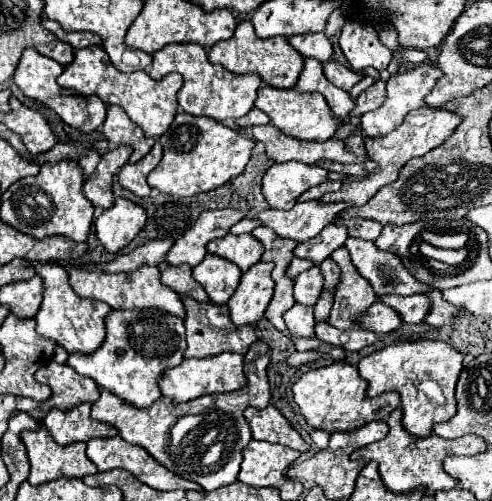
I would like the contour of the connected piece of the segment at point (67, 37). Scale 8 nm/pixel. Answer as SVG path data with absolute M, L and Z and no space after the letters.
M43 17L41 23L43 23L45 29L49 29L51 33L55 33L61 41L69 43L73 49L81 49L81 47L89 47L89 45L97 45L97 43L101 45L101 39L97 35L89 33L89 31L73 31L73 33L69 33L69 31L63 31L57 23L53 23L53 21L45 19L45 17Z

